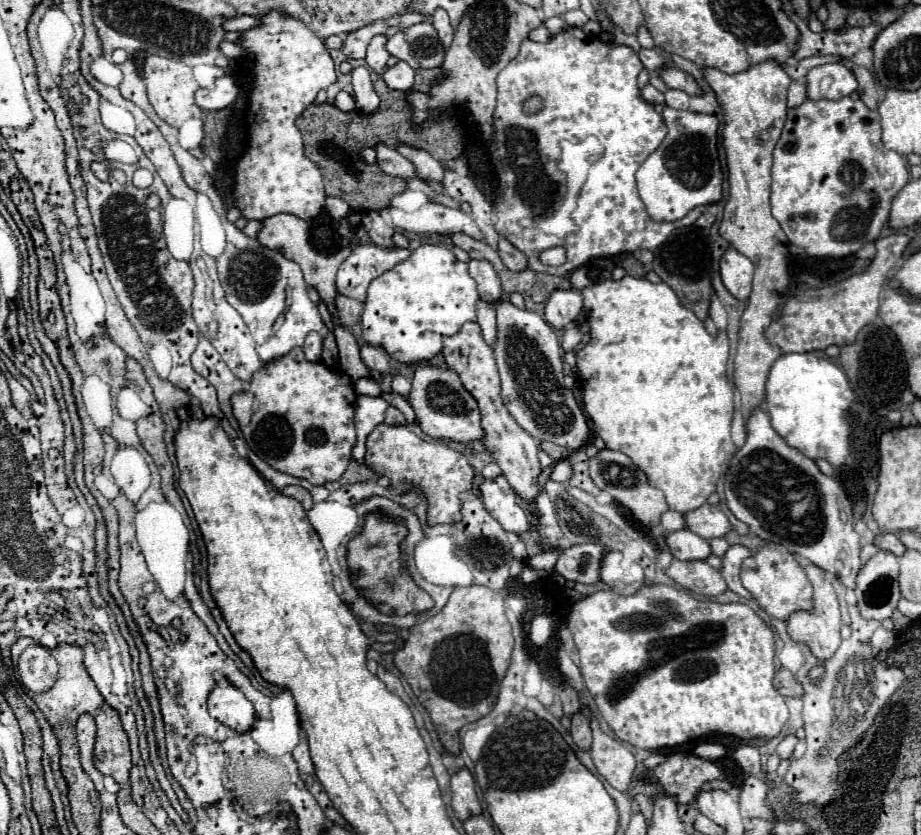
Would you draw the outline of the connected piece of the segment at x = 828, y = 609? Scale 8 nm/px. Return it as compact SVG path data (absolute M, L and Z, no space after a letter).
M806 566L806 574L808 574L808 580L812 582L812 586L814 586L814 610L792 614L792 618L788 620L788 634L794 642L804 644L814 654L814 658L818 658L818 664L808 672L808 676L810 676L812 682L820 682L822 676L824 676L826 662L834 656L834 652L838 650L838 646L842 642L840 640L842 620L840 620L840 608L838 608L836 592L834 592L832 584L822 578L822 570L816 568L816 566Z

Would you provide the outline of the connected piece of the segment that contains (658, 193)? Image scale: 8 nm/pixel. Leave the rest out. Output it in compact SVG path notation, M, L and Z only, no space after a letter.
M664 108L662 118L668 134L636 172L638 192L648 214L658 222L674 222L692 208L714 204L722 198L722 170L718 162L718 120L716 116L696 114L690 110Z

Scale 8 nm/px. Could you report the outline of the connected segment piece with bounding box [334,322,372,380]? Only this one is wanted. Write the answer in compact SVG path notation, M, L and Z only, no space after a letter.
M334 322L334 336L336 336L338 352L340 352L342 372L348 374L352 380L370 378L372 372L370 372L368 366L362 362L360 350L358 350L358 342L354 340L354 336L352 336L344 326L340 326L338 322Z

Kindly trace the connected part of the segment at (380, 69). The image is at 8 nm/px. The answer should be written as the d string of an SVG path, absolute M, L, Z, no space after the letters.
M376 36L376 38L372 38L372 42L370 42L370 46L368 46L368 54L366 54L368 68L370 68L374 74L378 74L378 76L382 76L382 74L388 70L386 62L388 62L390 54L388 54L388 50L384 48L384 42L386 42L386 36Z

